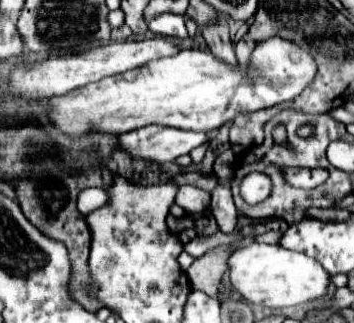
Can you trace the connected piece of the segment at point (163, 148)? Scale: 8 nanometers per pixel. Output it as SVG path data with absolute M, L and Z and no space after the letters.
M147 125L119 137L121 149L125 149L129 155L155 163L175 161L179 155L187 155L191 149L203 143L207 143L207 133L163 125Z

